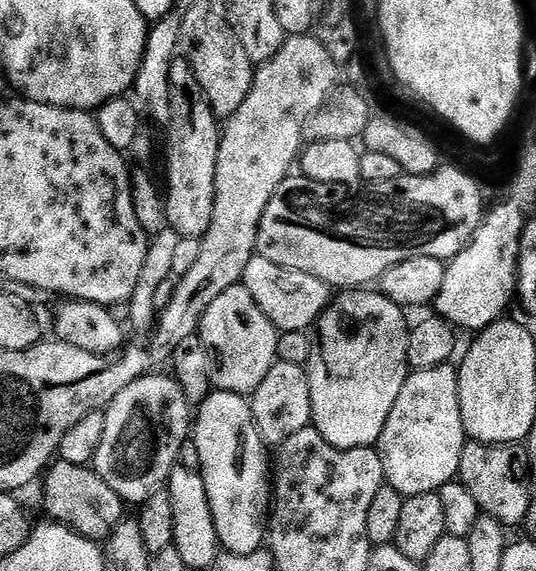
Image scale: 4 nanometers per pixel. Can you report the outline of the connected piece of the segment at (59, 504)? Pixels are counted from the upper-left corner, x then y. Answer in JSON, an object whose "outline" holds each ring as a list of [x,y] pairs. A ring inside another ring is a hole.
{"outline":[[[56,461],[47,468],[43,476],[44,507],[49,511],[53,520],[70,525],[73,531],[82,537],[92,540],[100,545],[109,539],[114,529],[126,517],[126,504],[124,500],[98,477],[98,473],[88,465],[74,465]]]}

